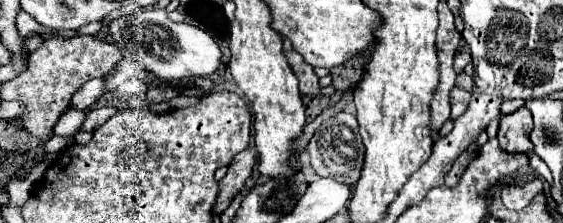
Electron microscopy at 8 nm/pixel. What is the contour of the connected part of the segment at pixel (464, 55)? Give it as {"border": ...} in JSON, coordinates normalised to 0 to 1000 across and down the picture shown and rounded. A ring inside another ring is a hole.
{"border":[[[824,202],[824,211],[810,238],[810,256],[806,256],[806,291],[813,300],[813,327],[821,327],[824,300],[828,300],[831,283],[838,283],[838,256],[835,256],[835,220],[831,220],[831,202]]]}

